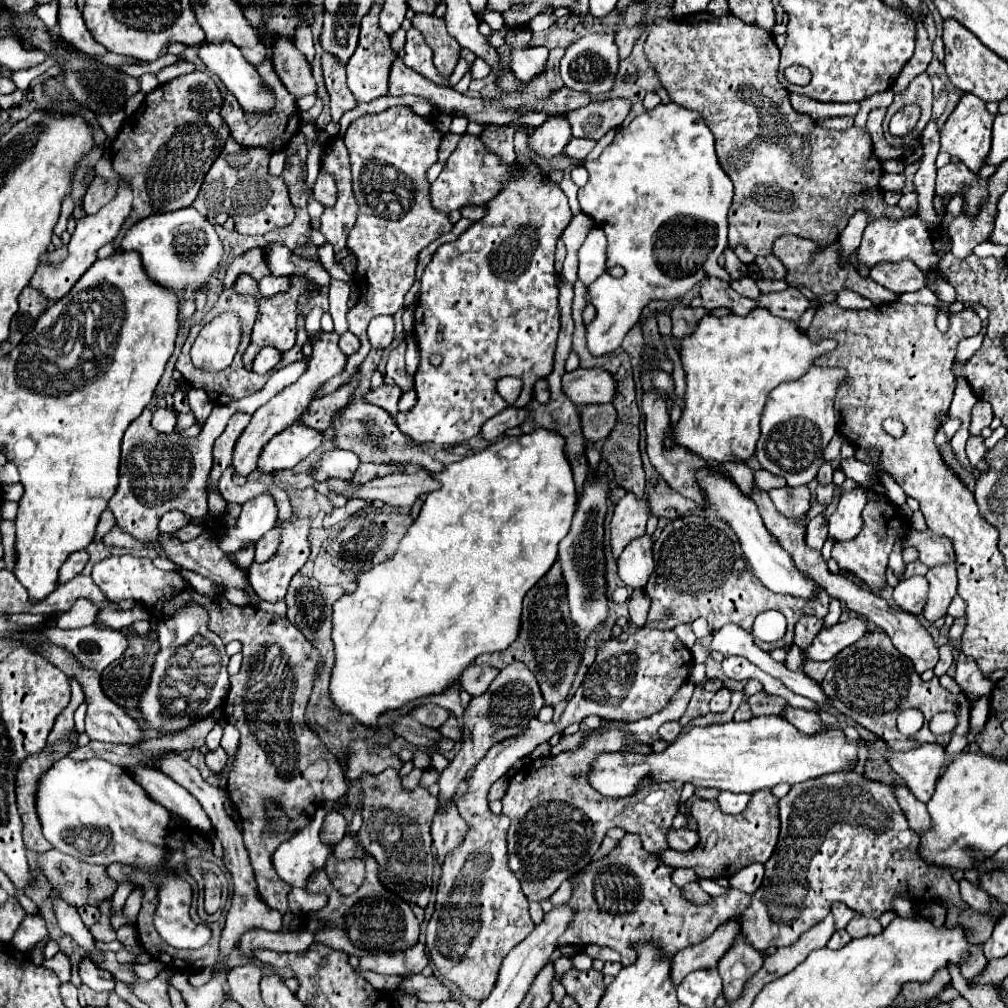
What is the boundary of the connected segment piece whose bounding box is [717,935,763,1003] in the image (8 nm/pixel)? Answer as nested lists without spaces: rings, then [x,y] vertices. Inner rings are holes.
[[[743,935],[719,961],[719,975],[723,979],[723,997],[727,1003],[737,1001],[743,993],[743,985],[763,967],[763,955],[745,943]]]

